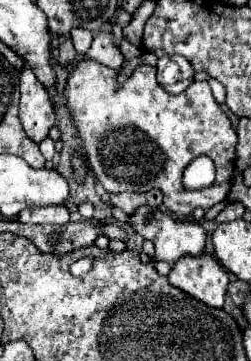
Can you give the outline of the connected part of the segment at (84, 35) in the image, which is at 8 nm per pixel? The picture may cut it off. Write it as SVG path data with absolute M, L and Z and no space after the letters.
M75 28L75 30L71 30L71 40L73 40L73 46L75 46L77 54L85 54L85 52L91 48L93 34L91 34L89 30Z

